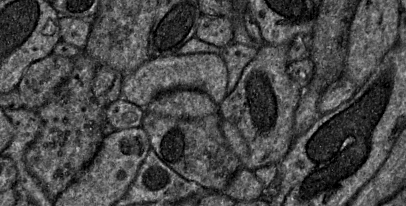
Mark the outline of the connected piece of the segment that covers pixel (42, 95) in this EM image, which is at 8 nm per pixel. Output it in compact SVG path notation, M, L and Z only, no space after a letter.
M53 53L29 65L17 86L22 107L38 111L54 97L72 70L73 59Z

